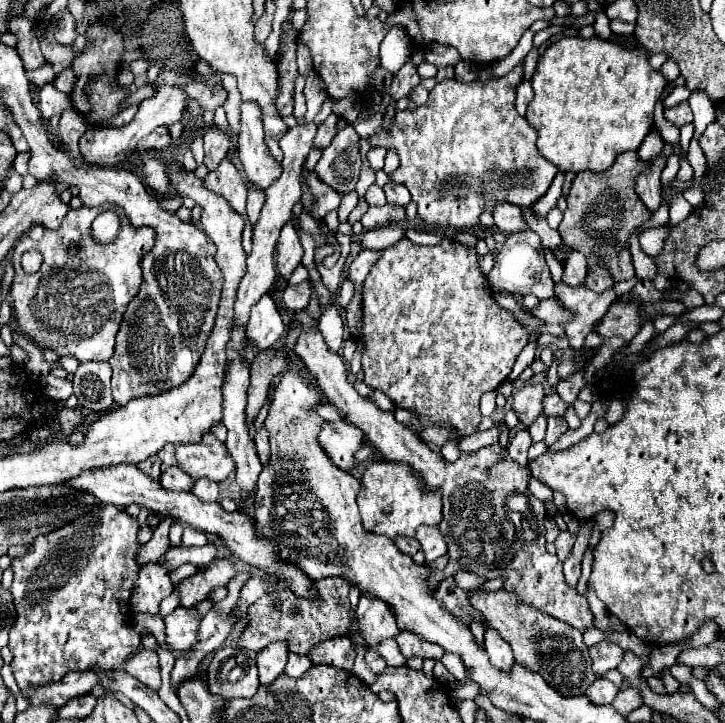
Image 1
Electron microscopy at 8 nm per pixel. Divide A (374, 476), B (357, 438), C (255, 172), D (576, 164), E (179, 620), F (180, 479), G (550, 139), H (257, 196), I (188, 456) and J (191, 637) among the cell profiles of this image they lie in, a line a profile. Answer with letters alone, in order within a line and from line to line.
A
B
C
D G
E J
F
H
I

